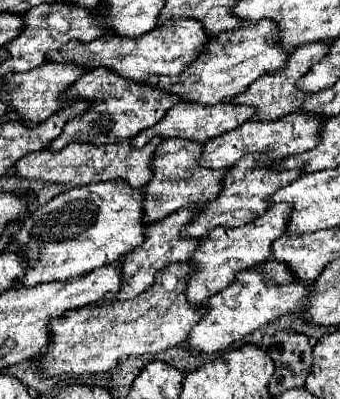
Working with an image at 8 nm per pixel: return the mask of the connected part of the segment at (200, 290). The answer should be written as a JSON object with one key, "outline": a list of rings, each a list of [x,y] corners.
{"outline":[[[269,208],[263,216],[255,218],[249,224],[237,226],[237,228],[213,228],[205,236],[201,236],[197,250],[189,258],[193,264],[193,272],[185,278],[187,288],[185,296],[189,304],[201,304],[209,296],[221,292],[221,288],[229,286],[233,282],[233,276],[249,270],[271,256],[271,244],[281,236],[281,228],[285,228],[285,208]]]}

